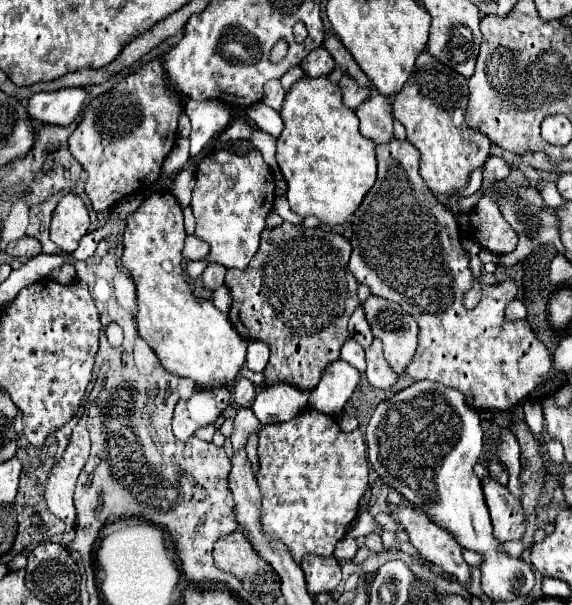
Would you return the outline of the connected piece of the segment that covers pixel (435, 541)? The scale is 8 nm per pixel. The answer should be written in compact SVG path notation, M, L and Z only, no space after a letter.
M405 504L397 506L397 520L403 524L409 542L425 560L441 566L449 574L455 574L459 582L467 586L471 568L463 560L463 548L453 540L453 536L427 518L415 516L415 512Z

